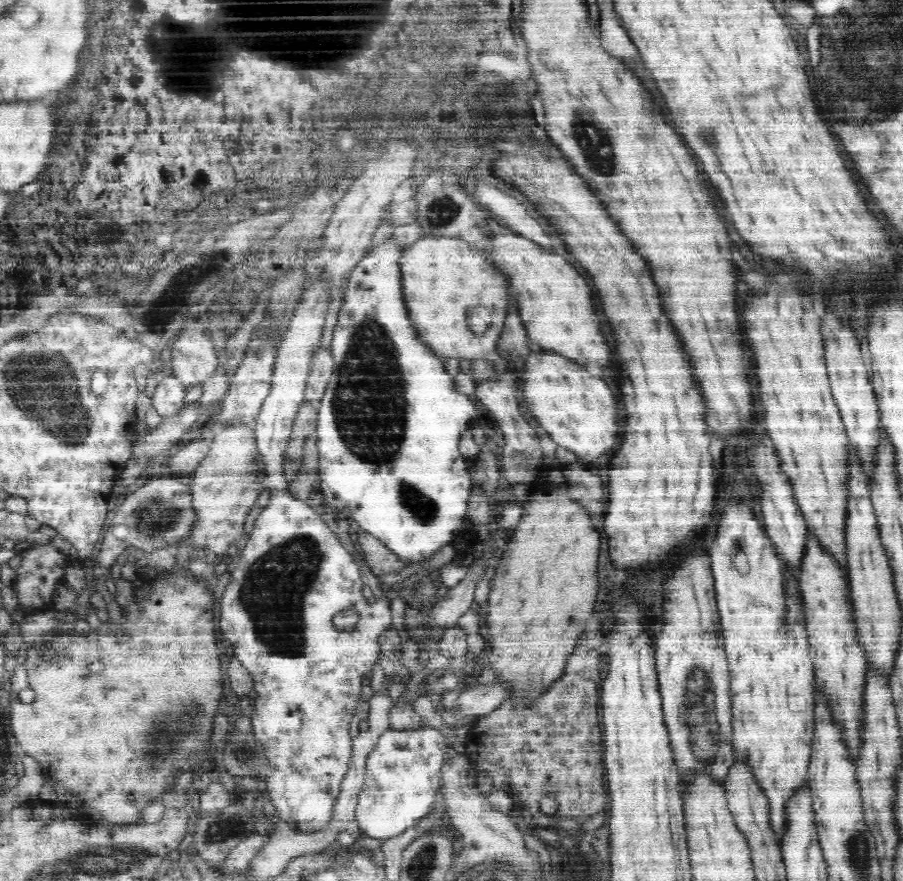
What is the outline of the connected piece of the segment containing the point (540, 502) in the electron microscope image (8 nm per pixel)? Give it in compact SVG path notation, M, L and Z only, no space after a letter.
M564 480L560 486L556 486L554 490L550 492L536 492L528 498L528 502L524 502L524 514L514 530L514 536L510 538L504 554L502 554L502 560L496 568L496 574L492 580L492 594L488 599L488 630L490 630L490 636L492 640L488 642L488 645L492 647L492 656L489 657L490 665L497 669L499 676L498 681L513 680L517 684L517 690L514 695L518 695L523 692L524 689L528 689L530 693L535 693L542 685L547 684L548 681L554 680L556 676L562 673L562 668L566 664L566 659L575 650L579 636L582 636L584 628L586 628L586 621L592 616L594 604L596 604L596 598L598 597L599 583L598 583L598 556L600 556L600 546L602 546L602 534L592 526L592 518L590 518L590 512L580 504L576 502L572 496L570 496L570 486L568 482Z

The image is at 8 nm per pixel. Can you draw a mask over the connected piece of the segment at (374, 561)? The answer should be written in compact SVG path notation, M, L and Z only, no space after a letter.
M362 530L358 531L358 538L360 538L362 549L368 554L368 558L366 558L368 564L366 565L372 568L372 572L376 576L378 574L388 574L388 572L399 572L407 566L406 563L399 562L396 556L390 556L390 550L386 550L386 546L378 538L374 538L374 536L370 536Z

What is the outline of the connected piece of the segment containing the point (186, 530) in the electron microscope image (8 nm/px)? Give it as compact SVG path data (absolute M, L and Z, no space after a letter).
M164 470L164 476L152 478L142 488L124 494L114 509L116 512L110 518L110 525L104 529L104 542L96 552L94 567L114 566L118 556L130 546L145 553L152 553L168 546L178 547L178 544L190 538L190 533L194 532L198 522L190 479L182 475L178 478L176 474L172 476L166 474L170 474L170 471Z

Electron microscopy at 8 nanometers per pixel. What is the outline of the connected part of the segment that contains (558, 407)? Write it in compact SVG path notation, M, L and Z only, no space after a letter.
M533 350L525 360L522 382L531 414L560 446L574 450L584 460L596 460L620 444L620 402L606 380L592 376L582 365L570 362L565 356Z

